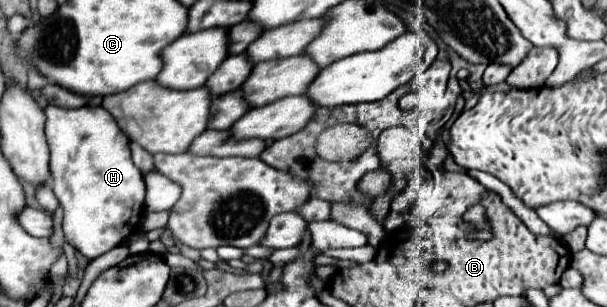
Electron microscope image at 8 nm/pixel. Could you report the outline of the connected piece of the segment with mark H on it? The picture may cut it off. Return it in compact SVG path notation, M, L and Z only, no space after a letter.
M49 105L45 115L45 135L51 149L51 185L65 213L65 241L87 259L97 259L135 233L137 205L145 199L143 175L131 161L127 135L103 107L57 109Z

